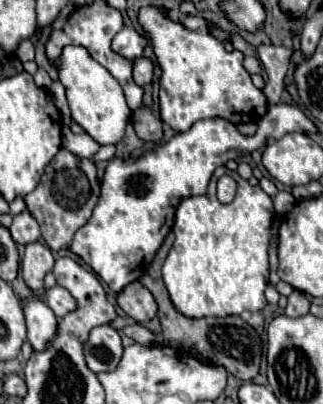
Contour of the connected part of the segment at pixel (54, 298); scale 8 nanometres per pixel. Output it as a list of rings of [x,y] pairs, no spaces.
[[[61,286],[47,288],[45,290],[45,302],[51,306],[51,310],[57,314],[57,318],[61,318],[63,314],[67,314],[75,306],[73,296],[65,288],[61,288]]]

